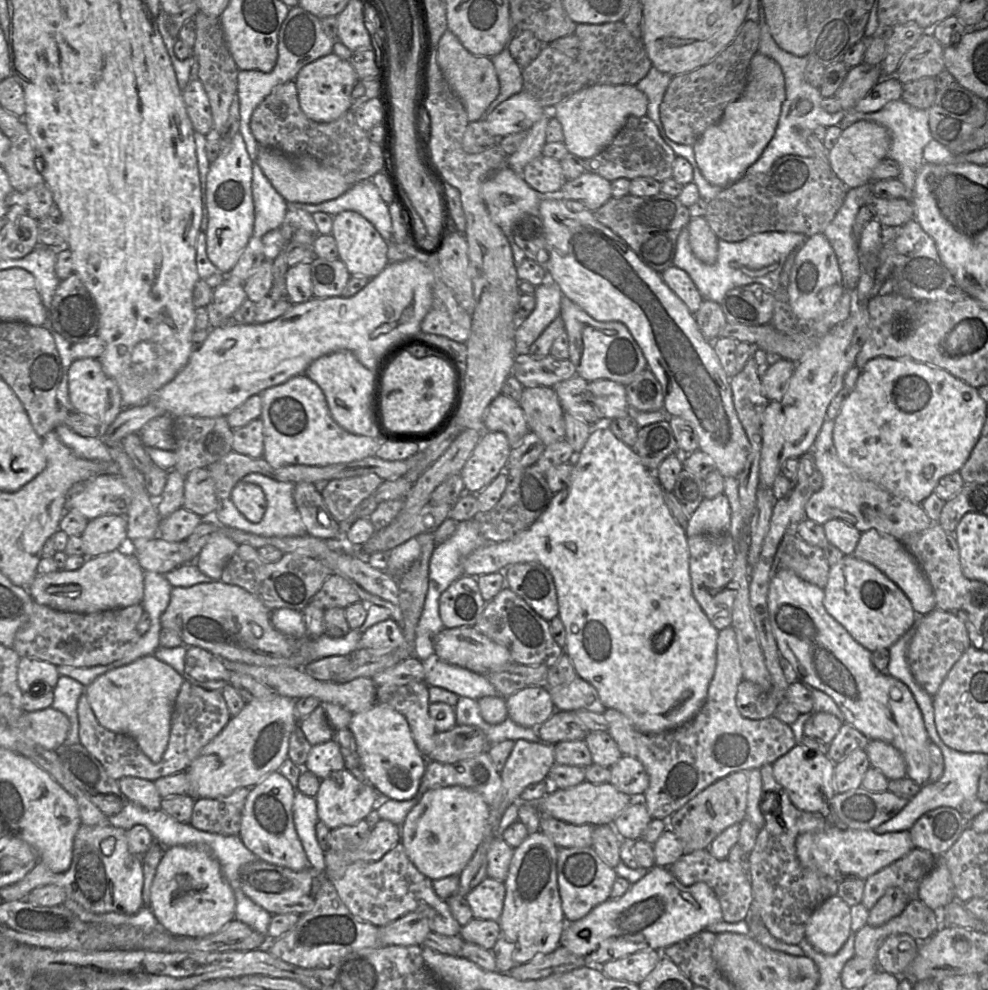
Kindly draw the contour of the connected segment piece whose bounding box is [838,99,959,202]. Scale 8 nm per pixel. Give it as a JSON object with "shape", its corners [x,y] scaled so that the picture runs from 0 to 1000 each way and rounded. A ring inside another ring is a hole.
{"shape":[[[909,100],[898,104],[887,113],[874,114],[866,111],[856,111],[854,119],[848,127],[853,132],[869,121],[887,123],[899,131],[902,137],[902,146],[897,160],[906,162],[910,166],[911,176],[909,181],[919,192],[918,202],[924,204],[927,178],[936,164],[945,166],[971,165],[969,158],[961,149],[944,139],[940,127],[940,110],[929,110],[913,100]]]}

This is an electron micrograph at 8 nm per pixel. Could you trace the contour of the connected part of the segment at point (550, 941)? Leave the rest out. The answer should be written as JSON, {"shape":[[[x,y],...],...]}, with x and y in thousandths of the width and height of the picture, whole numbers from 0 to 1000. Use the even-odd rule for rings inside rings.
{"shape":[[[548,839],[535,842],[520,858],[512,897],[509,920],[505,928],[507,945],[519,955],[521,975],[531,974],[543,967],[562,961],[568,956],[573,935],[564,891],[565,856]]]}

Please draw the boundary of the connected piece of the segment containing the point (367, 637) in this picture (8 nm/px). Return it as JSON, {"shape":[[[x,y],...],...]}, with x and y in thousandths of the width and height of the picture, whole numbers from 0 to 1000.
{"shape":[[[398,625],[386,627],[365,639],[364,654],[380,659],[396,659],[409,648],[405,631]]]}

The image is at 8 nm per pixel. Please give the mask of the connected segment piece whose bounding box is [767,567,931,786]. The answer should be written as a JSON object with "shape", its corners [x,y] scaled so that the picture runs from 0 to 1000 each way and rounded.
{"shape":[[[789,573],[780,585],[776,603],[778,625],[790,665],[796,667],[803,676],[802,680],[797,681],[801,682],[803,686],[807,686],[815,692],[822,693],[839,702],[853,720],[855,730],[860,731],[861,733],[866,735],[879,746],[898,749],[905,754],[908,758],[910,758],[915,765],[918,773],[918,785],[923,787],[930,794],[934,794],[940,789],[942,781],[942,768],[939,758],[939,754],[942,751],[942,747],[936,735],[933,719],[928,709],[926,708],[923,699],[921,698],[919,693],[911,687],[901,683],[897,678],[891,679],[885,674],[883,669],[883,659],[870,652],[849,628],[847,628],[840,620],[838,620],[838,618],[835,616],[833,605],[833,595],[831,595],[825,590],[814,587],[799,575]]]}

